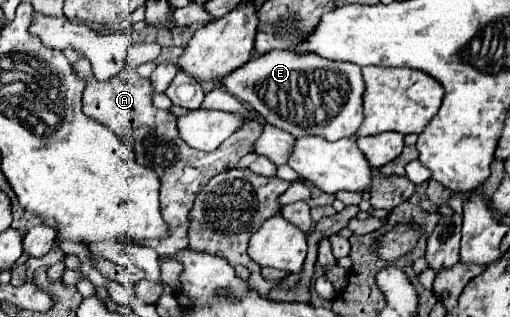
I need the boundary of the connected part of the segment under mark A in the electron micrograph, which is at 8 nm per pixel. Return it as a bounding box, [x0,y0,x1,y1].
[72,57,262,255]

